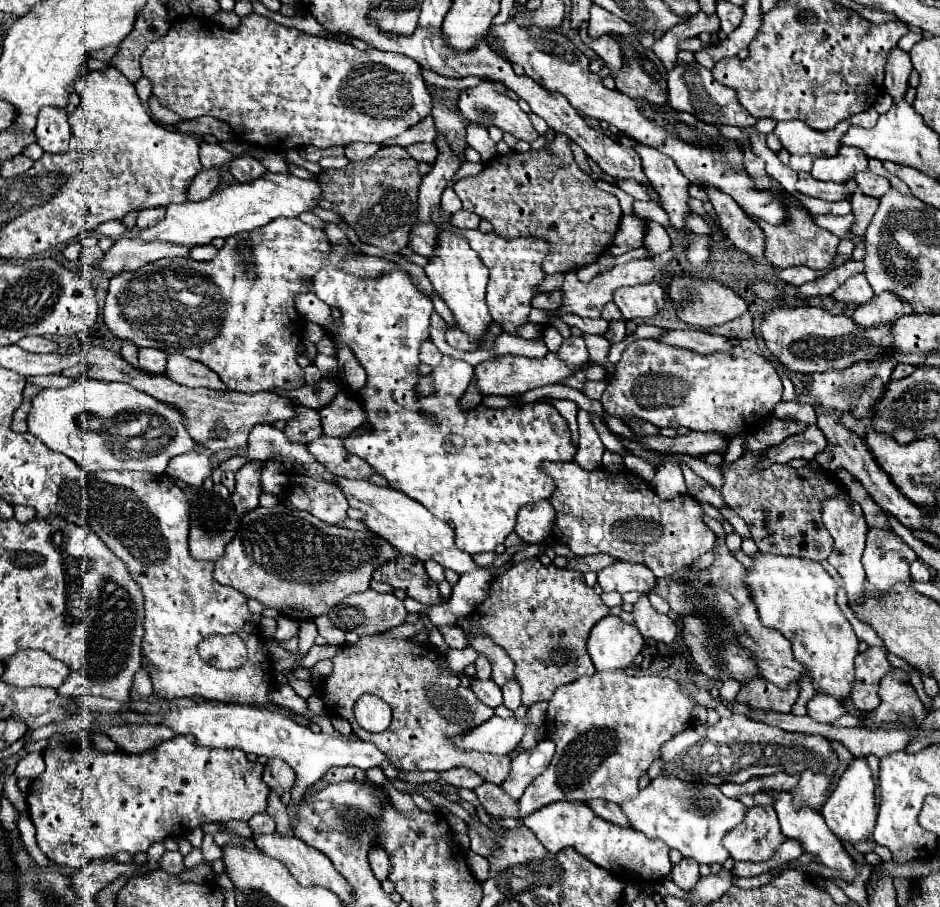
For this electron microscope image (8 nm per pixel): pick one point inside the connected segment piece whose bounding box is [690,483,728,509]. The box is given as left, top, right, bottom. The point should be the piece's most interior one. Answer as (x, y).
(708, 494)

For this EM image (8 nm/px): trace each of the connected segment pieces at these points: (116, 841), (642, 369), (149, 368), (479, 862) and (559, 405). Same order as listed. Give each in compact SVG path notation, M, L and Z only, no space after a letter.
M174 737L170 741L164 741L156 753L154 751L144 751L144 753L122 753L122 751L114 751L114 753L100 753L96 749L92 749L90 745L80 745L80 747L66 747L64 743L58 741L50 741L50 745L44 749L44 761L46 761L46 771L42 775L38 775L26 795L28 801L28 811L30 811L30 819L36 827L36 841L38 847L42 849L42 853L52 859L58 865L68 865L68 867L84 867L88 861L94 859L112 859L118 851L128 851L128 853L138 853L138 851L148 851L152 843L156 841L164 841L168 837L184 837L190 829L200 827L203 823L228 823L232 819L238 821L248 821L252 815L266 811L268 805L268 793L270 787L262 781L262 771L264 765L260 765L258 761L248 761L246 753L242 749L212 749L212 747L200 747L196 745L194 737Z
M638 339L634 341L634 351L631 345L621 355L615 366L614 375L610 375L608 389L604 391L604 409L608 415L626 419L636 417L648 421L652 425L662 427L688 427L692 431L720 431L726 437L752 431L774 405L782 399L782 381L768 359L746 351L742 347L734 349L734 353L714 353L714 355L700 355L690 349L680 349L672 345L664 345L656 339Z
M140 349L138 361L140 369L146 373L164 373L166 369L166 353L160 349Z
M468 851L466 863L468 863L468 867L472 869L472 873L474 873L474 877L476 877L478 881L486 881L486 879L488 879L488 873L486 873L486 869L488 869L488 859L486 859L486 857L480 857L480 855Z
M554 399L554 407L566 419L573 442L577 445L579 439L577 413L578 406L570 400Z

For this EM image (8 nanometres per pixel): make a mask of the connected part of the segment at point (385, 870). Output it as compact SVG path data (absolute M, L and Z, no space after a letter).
M376 847L376 849L372 849L370 851L370 867L372 867L372 871L374 871L374 875L380 879L380 881L384 881L384 879L388 879L388 875L390 875L390 857L388 857L388 853L384 851L384 849L380 849L380 847Z

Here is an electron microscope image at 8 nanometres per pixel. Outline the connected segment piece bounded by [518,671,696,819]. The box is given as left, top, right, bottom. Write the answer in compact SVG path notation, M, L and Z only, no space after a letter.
M594 673L594 677L580 677L568 685L556 689L554 697L548 701L546 711L546 731L548 739L556 743L556 753L548 769L538 775L518 801L520 817L554 803L554 801L590 801L606 799L614 803L628 801L638 793L638 777L660 757L660 749L674 735L690 727L690 713L694 709L694 699L680 681L668 677L630 677L622 673Z

